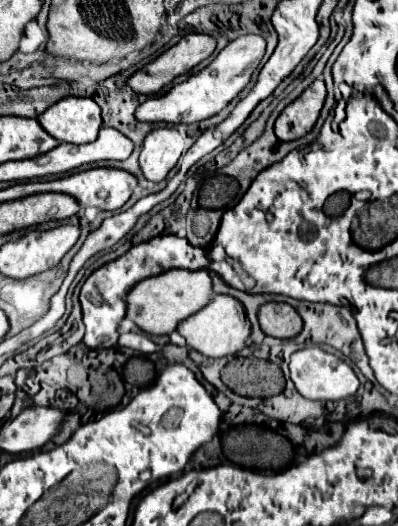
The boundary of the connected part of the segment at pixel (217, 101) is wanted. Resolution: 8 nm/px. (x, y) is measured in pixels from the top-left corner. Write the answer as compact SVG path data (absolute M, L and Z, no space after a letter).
M246 34L230 42L220 54L198 74L192 74L188 80L174 84L162 98L150 98L136 110L136 118L142 122L170 122L170 124L192 124L206 120L218 114L230 100L234 100L244 86L250 82L256 66L264 56L266 42L262 36Z

